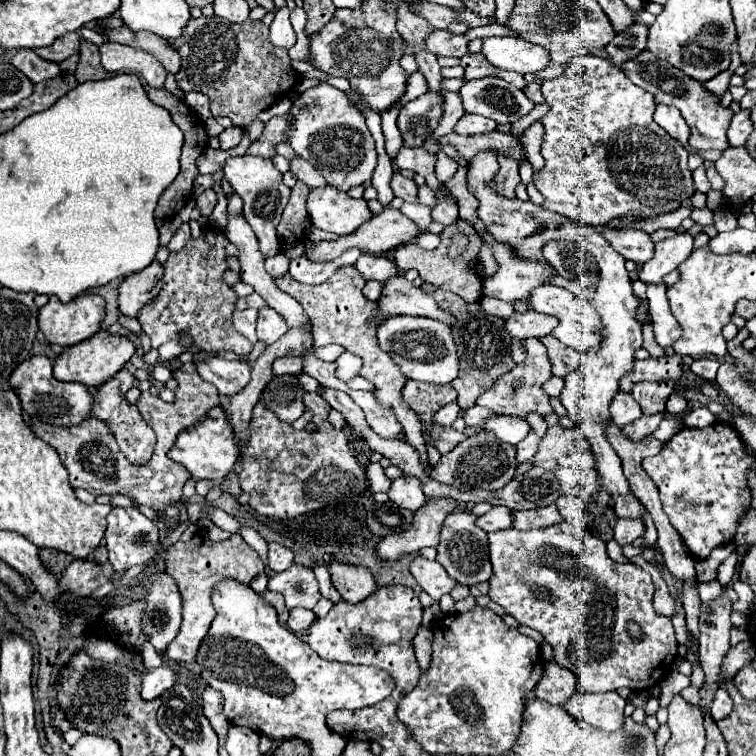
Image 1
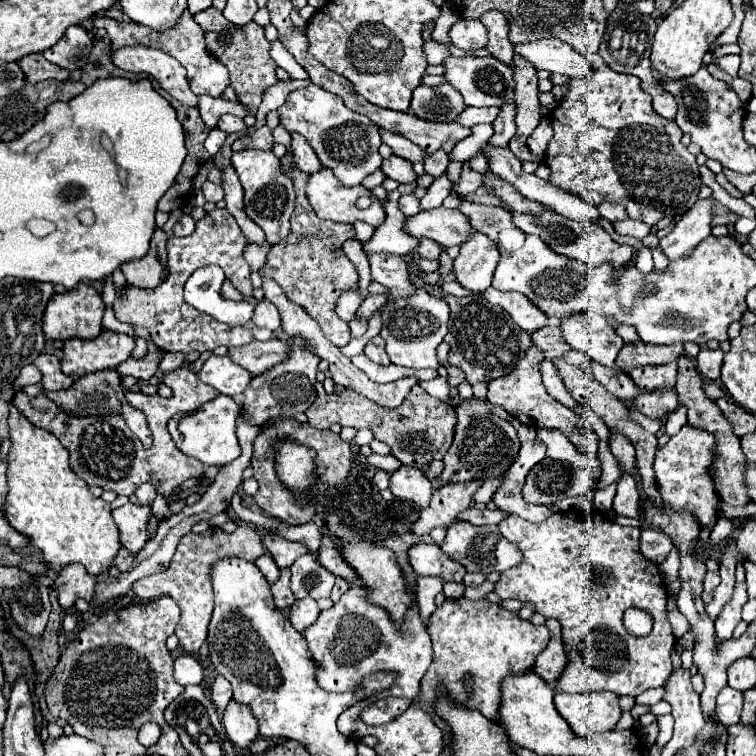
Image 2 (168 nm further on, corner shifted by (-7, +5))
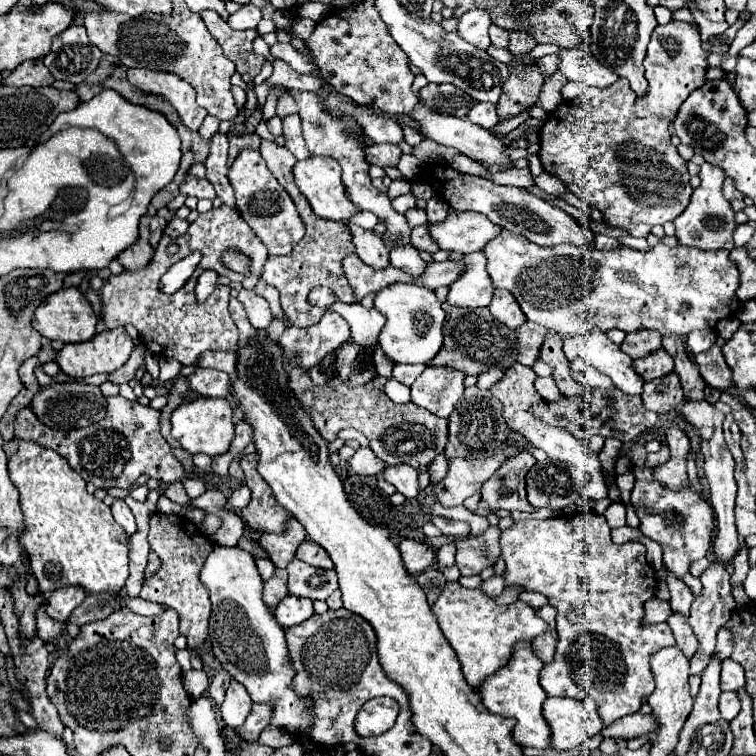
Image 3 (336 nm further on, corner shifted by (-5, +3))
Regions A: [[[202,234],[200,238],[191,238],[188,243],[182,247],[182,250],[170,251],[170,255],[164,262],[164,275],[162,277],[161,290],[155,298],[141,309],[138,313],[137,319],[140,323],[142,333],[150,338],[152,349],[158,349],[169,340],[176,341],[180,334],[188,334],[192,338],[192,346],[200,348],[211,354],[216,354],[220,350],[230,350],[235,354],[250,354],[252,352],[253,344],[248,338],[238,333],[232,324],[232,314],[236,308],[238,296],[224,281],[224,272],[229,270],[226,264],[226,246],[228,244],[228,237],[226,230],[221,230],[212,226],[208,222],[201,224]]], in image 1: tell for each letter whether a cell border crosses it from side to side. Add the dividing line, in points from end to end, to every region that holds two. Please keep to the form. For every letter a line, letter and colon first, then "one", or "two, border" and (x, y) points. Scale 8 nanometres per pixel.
A: one

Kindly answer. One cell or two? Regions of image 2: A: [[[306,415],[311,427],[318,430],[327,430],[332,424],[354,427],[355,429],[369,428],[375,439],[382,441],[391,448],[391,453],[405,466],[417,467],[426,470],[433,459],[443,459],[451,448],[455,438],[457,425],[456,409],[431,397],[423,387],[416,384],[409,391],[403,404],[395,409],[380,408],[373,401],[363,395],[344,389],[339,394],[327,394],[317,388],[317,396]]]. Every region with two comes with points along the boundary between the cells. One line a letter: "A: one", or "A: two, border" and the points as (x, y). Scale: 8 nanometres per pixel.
A: one

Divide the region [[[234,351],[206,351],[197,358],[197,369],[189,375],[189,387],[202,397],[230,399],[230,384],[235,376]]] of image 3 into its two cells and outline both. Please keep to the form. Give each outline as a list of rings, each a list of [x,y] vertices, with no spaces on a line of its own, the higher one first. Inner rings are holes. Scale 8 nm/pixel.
[[[206,351],[197,358],[198,368],[209,368],[219,370],[227,373],[227,375],[234,377],[237,359],[234,351]]]
[[[197,368],[189,375],[189,387],[202,397],[230,399],[232,376],[219,370]]]

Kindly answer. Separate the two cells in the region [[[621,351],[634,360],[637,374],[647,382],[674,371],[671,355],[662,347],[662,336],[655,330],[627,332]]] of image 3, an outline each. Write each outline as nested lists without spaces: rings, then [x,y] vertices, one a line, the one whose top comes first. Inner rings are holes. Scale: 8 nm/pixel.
[[[655,330],[627,332],[624,339],[620,344],[621,351],[633,360],[649,355],[649,352],[662,347],[662,336]]]
[[[658,347],[656,351],[649,352],[649,355],[635,359],[633,365],[635,372],[641,375],[645,382],[674,371],[673,358],[663,347]]]

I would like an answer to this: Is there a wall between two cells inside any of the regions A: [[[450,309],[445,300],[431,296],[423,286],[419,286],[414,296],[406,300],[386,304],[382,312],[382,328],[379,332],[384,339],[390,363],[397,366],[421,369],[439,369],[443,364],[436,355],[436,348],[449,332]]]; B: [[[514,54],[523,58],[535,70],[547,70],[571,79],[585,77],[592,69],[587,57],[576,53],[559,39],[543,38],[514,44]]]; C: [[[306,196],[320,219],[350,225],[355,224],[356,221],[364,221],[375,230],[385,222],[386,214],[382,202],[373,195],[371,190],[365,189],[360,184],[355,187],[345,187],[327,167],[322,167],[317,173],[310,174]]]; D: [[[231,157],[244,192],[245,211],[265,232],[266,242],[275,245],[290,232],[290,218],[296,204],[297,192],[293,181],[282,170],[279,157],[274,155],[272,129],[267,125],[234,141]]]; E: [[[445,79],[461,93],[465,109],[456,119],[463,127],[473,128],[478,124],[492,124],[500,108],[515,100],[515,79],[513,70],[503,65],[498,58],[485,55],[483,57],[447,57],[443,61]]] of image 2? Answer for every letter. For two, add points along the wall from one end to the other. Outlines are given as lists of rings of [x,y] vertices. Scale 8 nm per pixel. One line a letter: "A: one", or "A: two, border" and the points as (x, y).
A: one
B: one
C: one
D: two, border (270, 151), (245, 148), (234, 152)
E: two, border (466, 106), (491, 105), (499, 108)

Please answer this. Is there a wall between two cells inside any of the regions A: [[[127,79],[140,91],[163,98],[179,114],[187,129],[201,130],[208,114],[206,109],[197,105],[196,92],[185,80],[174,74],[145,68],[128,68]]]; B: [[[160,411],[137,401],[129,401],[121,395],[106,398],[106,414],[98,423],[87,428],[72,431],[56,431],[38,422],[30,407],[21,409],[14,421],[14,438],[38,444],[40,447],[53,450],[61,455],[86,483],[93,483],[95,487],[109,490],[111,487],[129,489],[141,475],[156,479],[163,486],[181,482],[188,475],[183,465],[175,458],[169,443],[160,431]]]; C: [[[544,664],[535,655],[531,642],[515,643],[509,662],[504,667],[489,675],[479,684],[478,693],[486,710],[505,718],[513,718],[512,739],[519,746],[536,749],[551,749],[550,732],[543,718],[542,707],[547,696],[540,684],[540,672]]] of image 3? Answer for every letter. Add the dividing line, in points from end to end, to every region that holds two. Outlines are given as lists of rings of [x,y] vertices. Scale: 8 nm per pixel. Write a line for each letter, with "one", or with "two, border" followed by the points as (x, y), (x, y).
A: one
B: one
C: one

